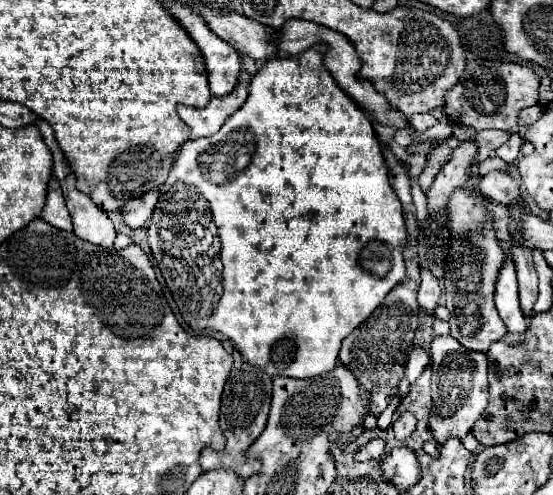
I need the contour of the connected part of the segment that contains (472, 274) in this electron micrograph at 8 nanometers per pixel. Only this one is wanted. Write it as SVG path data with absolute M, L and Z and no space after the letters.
M461 187L451 195L451 247L443 279L445 307L451 311L451 337L455 337L465 349L479 353L485 353L493 341L503 339L507 333L505 323L499 319L493 305L495 275L499 273L499 263L503 263L503 251L497 247L483 201L489 199L483 197L479 189Z

